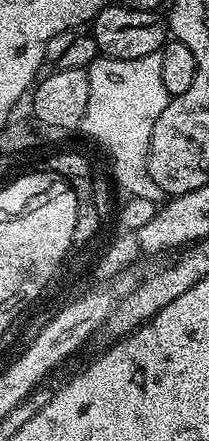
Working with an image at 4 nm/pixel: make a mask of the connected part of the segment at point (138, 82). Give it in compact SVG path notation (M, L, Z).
M160 53L139 56L139 60L119 60L98 56L88 67L91 93L87 96L87 112L80 129L94 138L109 153L113 161L113 174L126 190L128 197L143 197L160 203L163 191L151 178L149 171L149 145L155 120L163 116L170 95L163 88L163 60Z

